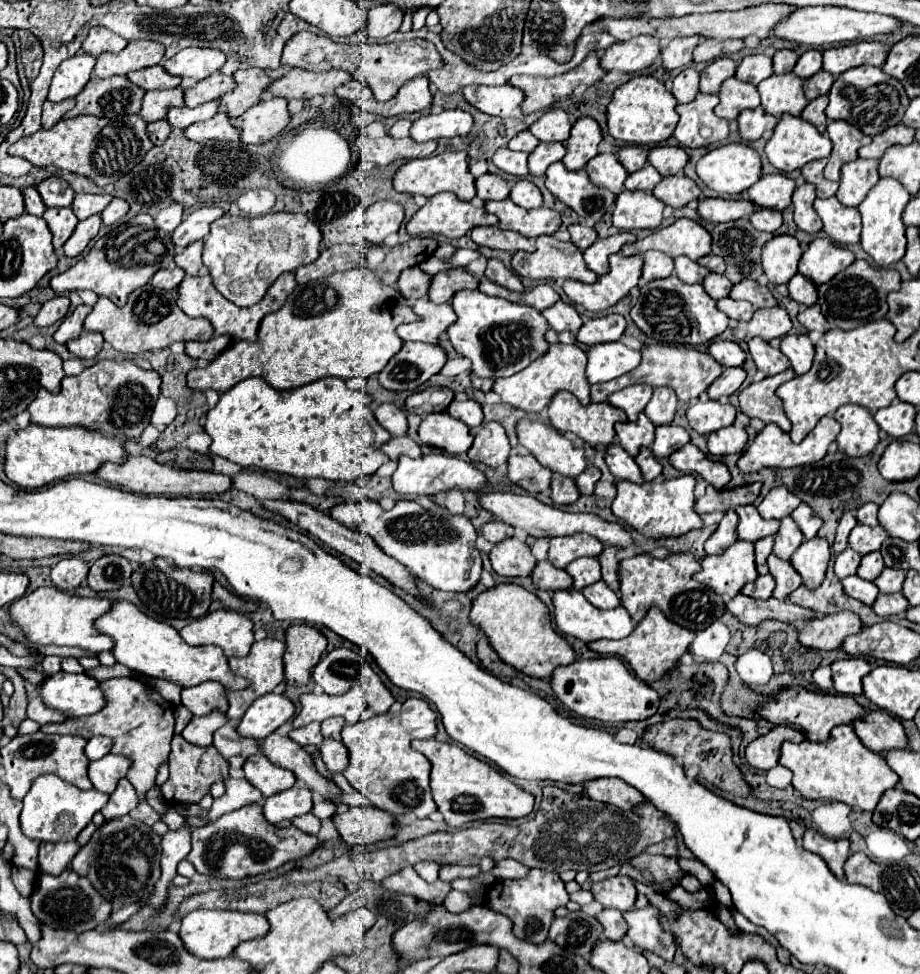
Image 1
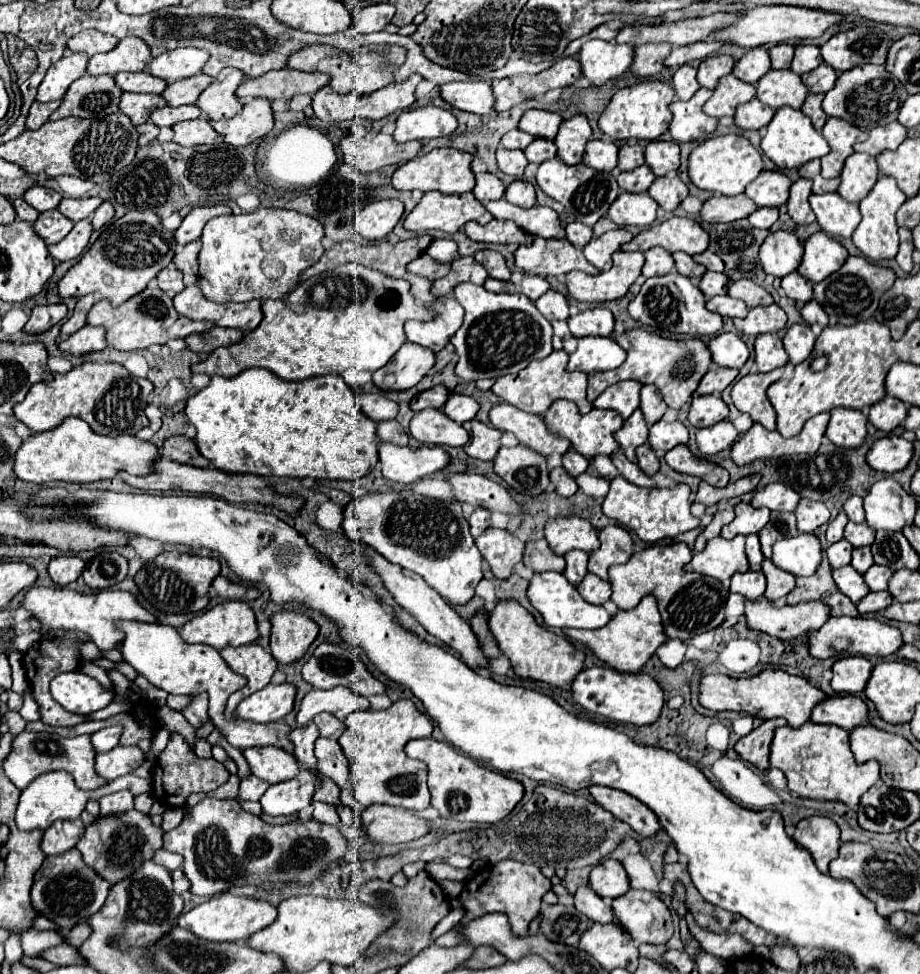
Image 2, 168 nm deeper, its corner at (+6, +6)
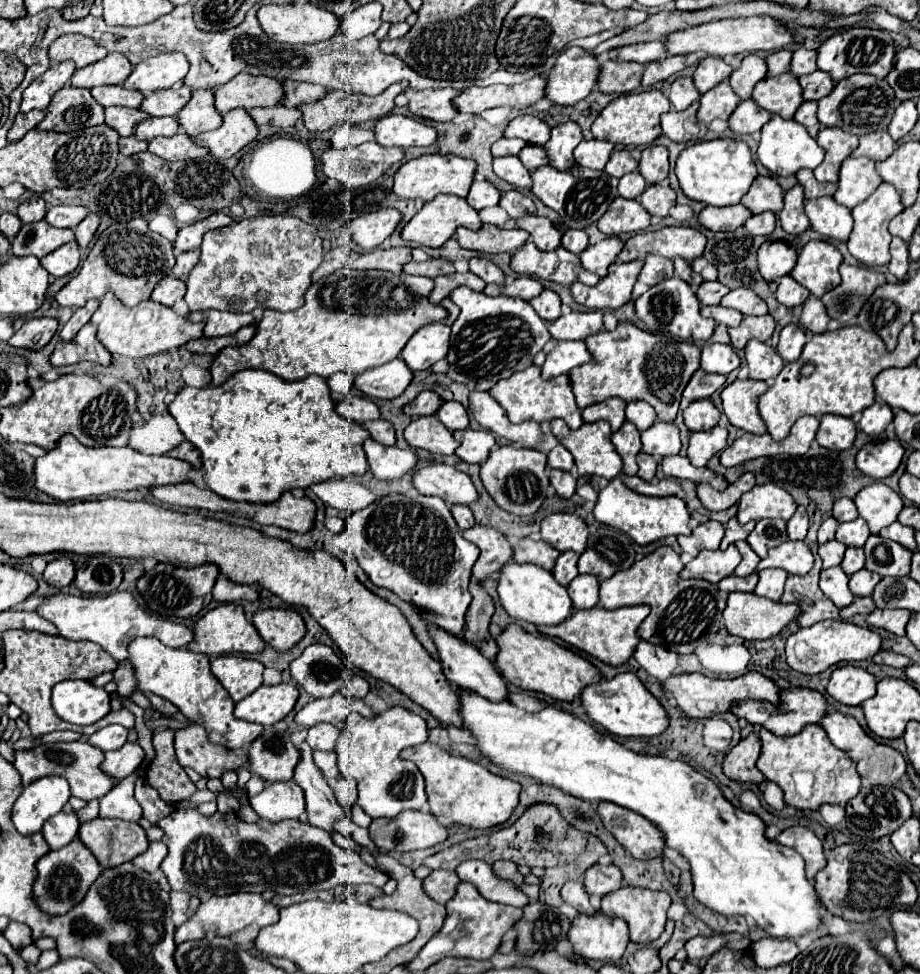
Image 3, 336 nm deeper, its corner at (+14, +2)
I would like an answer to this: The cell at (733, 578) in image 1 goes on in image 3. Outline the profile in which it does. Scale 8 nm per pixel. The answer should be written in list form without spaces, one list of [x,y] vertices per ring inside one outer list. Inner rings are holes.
[[[734,544],[726,550],[702,550],[692,562],[680,572],[682,578],[702,578],[712,584],[730,576],[740,562],[740,552]]]

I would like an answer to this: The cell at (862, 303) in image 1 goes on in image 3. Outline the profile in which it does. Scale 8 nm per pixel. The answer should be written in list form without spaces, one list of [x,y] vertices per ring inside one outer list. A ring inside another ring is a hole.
[[[840,266],[842,284],[822,296],[822,302],[828,310],[828,316],[848,324],[856,318],[868,296],[882,284],[886,284],[886,276],[862,266]]]

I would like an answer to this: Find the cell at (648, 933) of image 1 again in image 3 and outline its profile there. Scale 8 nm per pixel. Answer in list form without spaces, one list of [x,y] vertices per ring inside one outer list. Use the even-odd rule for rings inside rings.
[[[618,888],[602,898],[602,912],[612,918],[624,918],[630,926],[630,940],[640,944],[654,942],[666,924],[670,896],[644,888]]]

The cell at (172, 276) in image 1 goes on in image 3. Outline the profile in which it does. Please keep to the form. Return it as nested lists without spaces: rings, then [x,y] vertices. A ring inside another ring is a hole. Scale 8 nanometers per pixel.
[[[166,276],[162,282],[156,284],[154,292],[152,292],[152,300],[162,304],[162,306],[168,306],[172,308],[176,300],[180,300],[186,292],[186,284],[174,276]]]

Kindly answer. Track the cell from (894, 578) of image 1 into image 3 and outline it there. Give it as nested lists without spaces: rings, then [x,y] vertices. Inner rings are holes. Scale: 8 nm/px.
[[[862,568],[862,570],[858,570],[856,574],[850,576],[850,584],[848,586],[850,586],[850,592],[854,596],[870,596],[874,586],[878,584],[878,580],[880,580],[878,574]]]

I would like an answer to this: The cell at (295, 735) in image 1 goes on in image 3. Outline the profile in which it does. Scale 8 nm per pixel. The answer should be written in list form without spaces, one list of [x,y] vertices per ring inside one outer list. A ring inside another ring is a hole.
[[[302,746],[300,752],[302,752],[302,758],[300,758],[300,764],[296,766],[294,782],[306,794],[308,822],[326,832],[336,832],[334,824],[338,820],[348,818],[348,810],[344,810],[338,804],[334,792],[328,788],[326,780],[322,778],[322,772],[314,766],[312,750],[308,746]]]

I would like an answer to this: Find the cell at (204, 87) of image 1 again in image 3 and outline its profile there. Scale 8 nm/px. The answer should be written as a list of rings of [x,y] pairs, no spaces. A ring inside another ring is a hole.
[[[176,86],[168,90],[158,90],[150,96],[146,96],[140,104],[140,110],[146,112],[148,116],[176,116],[190,100],[192,90],[188,86]]]

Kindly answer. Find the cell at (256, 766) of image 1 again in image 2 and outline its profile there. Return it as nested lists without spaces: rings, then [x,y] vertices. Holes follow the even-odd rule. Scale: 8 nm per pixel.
[[[262,746],[262,748],[246,748],[244,758],[250,766],[250,772],[268,784],[278,784],[284,780],[292,780],[298,776],[300,768],[296,764],[296,758],[282,748],[274,746]]]

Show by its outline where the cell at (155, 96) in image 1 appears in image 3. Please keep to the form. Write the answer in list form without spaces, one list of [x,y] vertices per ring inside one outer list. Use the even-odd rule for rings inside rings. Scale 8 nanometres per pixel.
[[[110,106],[106,108],[106,124],[108,128],[114,128],[118,132],[118,136],[132,136],[134,128],[148,118],[148,114],[144,114],[138,108],[124,108],[124,106]]]

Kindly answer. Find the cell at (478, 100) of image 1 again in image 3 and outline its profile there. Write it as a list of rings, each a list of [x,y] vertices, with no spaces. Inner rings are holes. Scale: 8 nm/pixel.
[[[406,88],[404,94],[410,100],[410,104],[408,104],[410,112],[418,118],[446,122],[446,120],[452,120],[458,114],[452,100],[460,94],[460,90],[454,90],[454,88],[442,88],[442,90],[412,90],[412,88]]]

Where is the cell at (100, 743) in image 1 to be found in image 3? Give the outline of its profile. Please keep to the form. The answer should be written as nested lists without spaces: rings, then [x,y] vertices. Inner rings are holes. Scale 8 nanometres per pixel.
[[[112,724],[112,726],[106,726],[106,728],[98,730],[96,734],[92,734],[88,738],[88,742],[96,744],[100,750],[108,752],[108,750],[118,750],[120,746],[124,746],[126,736],[128,736],[128,730],[124,726]]]

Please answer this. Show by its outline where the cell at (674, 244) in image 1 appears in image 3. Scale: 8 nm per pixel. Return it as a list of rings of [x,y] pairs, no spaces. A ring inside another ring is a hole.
[[[666,226],[654,232],[640,232],[634,234],[624,250],[620,252],[622,262],[640,260],[646,254],[660,254],[664,258],[684,258],[686,262],[692,262],[694,258],[702,256],[706,246],[706,236],[690,226]]]

